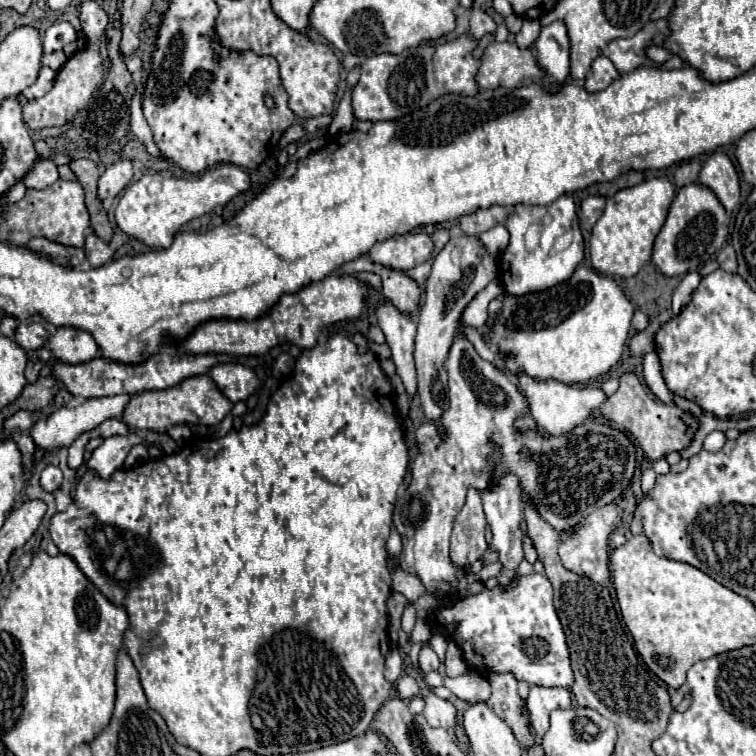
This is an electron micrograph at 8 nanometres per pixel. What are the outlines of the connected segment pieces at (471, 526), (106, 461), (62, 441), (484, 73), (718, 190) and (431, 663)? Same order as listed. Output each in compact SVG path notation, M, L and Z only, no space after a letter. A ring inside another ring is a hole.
M470 488L466 502L456 516L450 538L450 558L458 568L466 568L484 554L484 550L488 548L484 530L486 518L480 506L480 492L476 488Z
M132 430L126 436L110 436L104 440L102 446L98 446L92 452L92 458L88 462L88 468L96 470L102 478L110 478L114 470L118 470L132 450L132 446L142 444L144 436L140 436L136 430Z
M118 394L118 396L110 396L110 398L92 398L92 400L86 400L82 406L78 408L66 408L66 406L60 406L56 408L54 412L48 414L48 418L42 422L38 420L32 428L32 438L38 446L38 452L36 452L36 460L40 460L44 454L42 452L52 452L54 448L58 446L70 446L76 436L80 436L82 432L86 430L92 430L94 426L98 426L102 420L106 418L120 418L122 416L122 408L126 406L128 402L128 394Z
M494 42L482 54L476 80L480 88L494 90L498 86L528 86L528 82L540 82L542 78L544 70L536 62L534 46L518 48L516 42Z
M722 152L712 154L700 172L700 184L710 188L720 204L730 214L734 206L740 202L740 182L730 158Z
M426 642L424 648L422 648L422 652L420 652L420 668L424 672L430 672L430 670L438 670L438 666L440 666L440 660L438 660L436 652L432 650L430 642Z

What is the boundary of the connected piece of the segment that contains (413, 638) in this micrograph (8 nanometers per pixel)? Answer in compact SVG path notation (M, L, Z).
M420 618L420 620L416 622L412 634L410 634L410 644L414 644L414 642L426 642L430 636L432 636L432 634L430 634L430 628L428 628L426 620Z

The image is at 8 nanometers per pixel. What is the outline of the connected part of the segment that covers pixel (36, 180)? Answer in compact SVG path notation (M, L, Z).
M38 160L34 164L34 168L26 174L24 184L26 188L48 188L50 184L54 184L58 180L58 170L56 164L52 164L50 160Z

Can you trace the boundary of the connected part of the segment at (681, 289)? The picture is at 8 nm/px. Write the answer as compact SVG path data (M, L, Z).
M686 274L682 278L682 282L678 284L678 288L676 288L674 296L672 296L672 312L674 314L678 314L690 302L690 296L696 290L698 284L700 284L700 276L698 274Z

